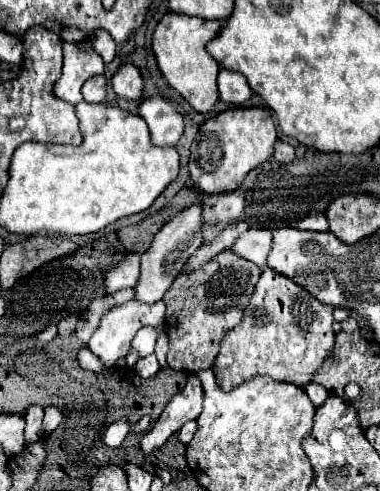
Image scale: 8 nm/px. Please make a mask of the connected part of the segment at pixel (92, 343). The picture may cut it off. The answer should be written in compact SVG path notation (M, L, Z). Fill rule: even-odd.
M135 300L131 302L125 302L121 306L115 306L111 308L103 318L101 318L101 324L99 328L95 330L95 334L91 336L87 348L105 364L105 366L115 366L115 362L125 356L129 352L129 346L131 346L131 340L135 336L135 332L145 326L145 324L151 324L151 326L159 326L163 324L165 320L165 302L155 302L155 304L139 304Z

